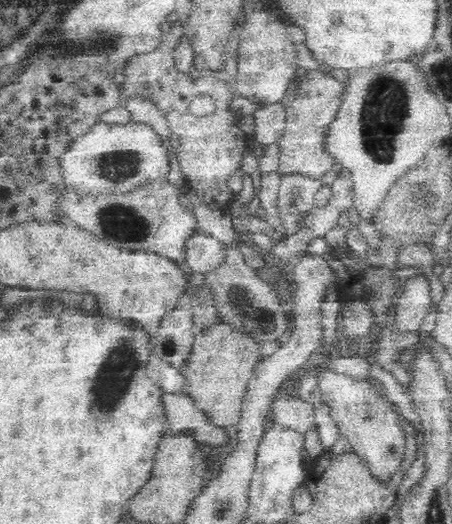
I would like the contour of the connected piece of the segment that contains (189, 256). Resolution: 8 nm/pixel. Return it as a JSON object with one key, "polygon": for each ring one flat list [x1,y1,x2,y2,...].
{"polygon":[[199,227,184,242,185,263,194,273,206,275,218,269,225,258,224,243,204,233]]}

